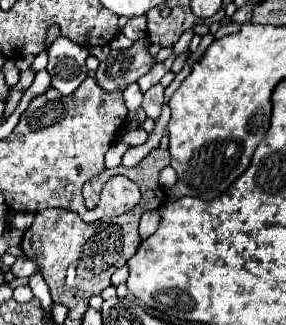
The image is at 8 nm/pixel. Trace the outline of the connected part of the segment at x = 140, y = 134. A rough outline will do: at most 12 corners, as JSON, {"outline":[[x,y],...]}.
{"outline":[[137,127],[122,139],[129,147],[144,144],[149,134]]}

